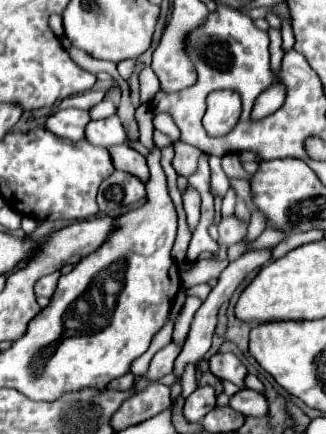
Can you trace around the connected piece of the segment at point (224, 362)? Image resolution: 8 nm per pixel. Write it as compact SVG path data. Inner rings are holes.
M214 353L210 357L210 371L218 379L232 381L238 387L244 387L246 367L240 363L240 359L234 353Z

